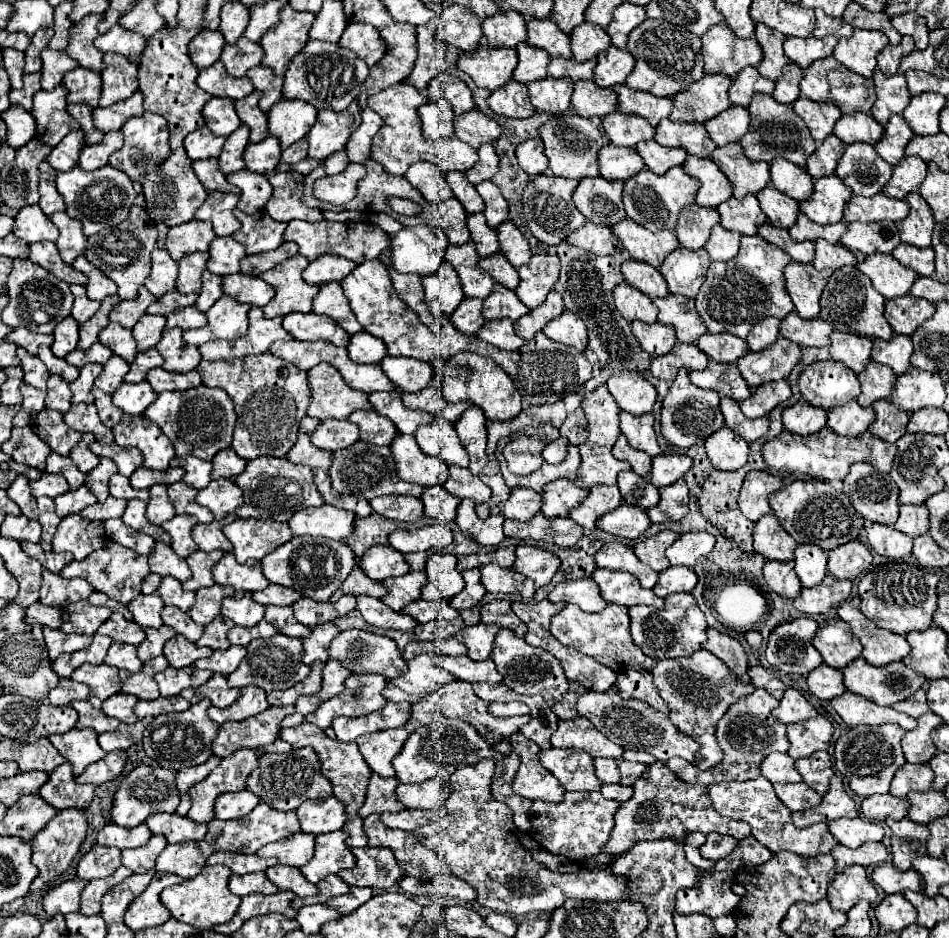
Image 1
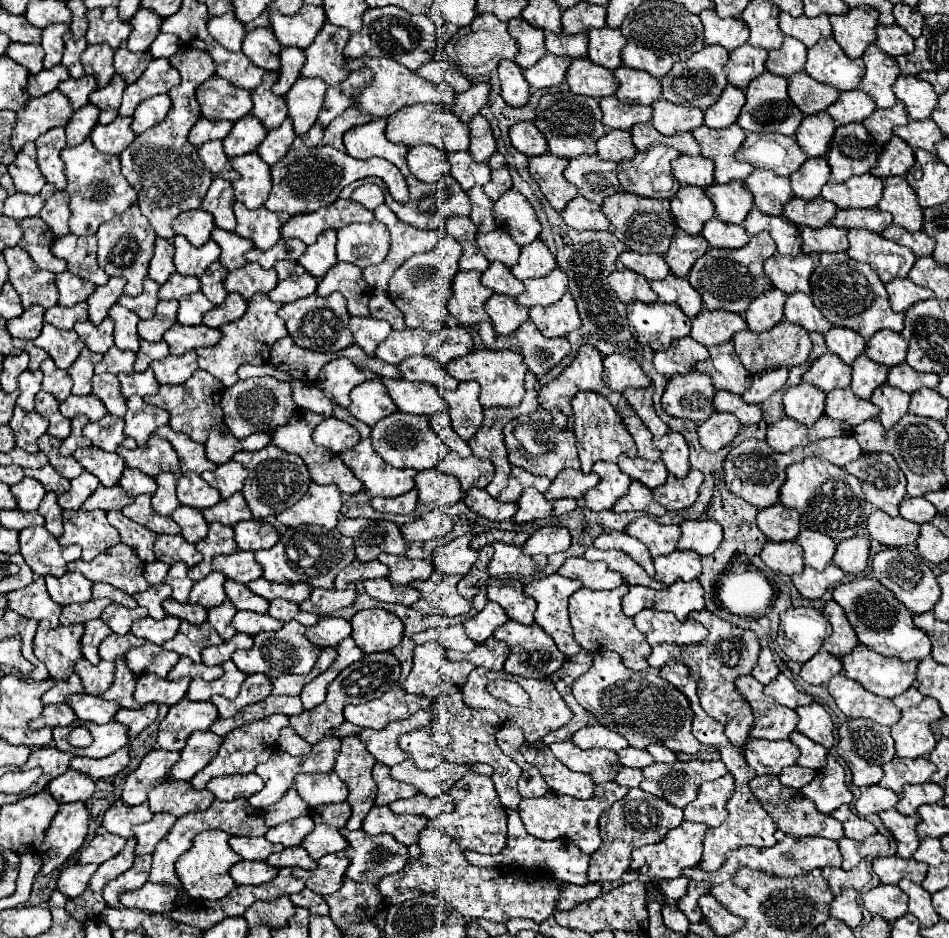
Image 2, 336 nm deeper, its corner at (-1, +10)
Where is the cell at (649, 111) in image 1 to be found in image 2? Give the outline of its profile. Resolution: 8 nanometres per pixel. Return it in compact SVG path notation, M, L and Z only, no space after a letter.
M625 66L613 70L613 74L619 82L619 90L615 92L615 96L621 102L651 106L655 100L661 98L661 82L651 74Z

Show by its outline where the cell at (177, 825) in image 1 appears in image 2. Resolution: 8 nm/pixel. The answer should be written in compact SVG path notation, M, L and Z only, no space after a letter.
M167 778L163 784L149 792L149 806L153 814L169 812L173 816L183 816L189 812L203 812L211 806L213 794L209 790L195 790L189 782Z

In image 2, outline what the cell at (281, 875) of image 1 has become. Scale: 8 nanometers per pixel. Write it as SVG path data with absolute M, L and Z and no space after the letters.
M301 846L285 848L279 854L271 854L267 858L267 864L275 866L275 868L295 868L295 866L299 866L299 868L305 868L305 870L313 870L317 866L317 862Z

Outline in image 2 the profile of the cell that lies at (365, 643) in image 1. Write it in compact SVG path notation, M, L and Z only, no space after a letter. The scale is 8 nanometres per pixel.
M361 610L351 618L357 648L365 654L393 650L403 638L403 622L387 610Z

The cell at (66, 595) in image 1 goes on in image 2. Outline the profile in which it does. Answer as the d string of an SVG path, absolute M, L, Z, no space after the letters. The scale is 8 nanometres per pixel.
M65 572L61 578L45 576L45 582L49 596L61 606L67 606L71 602L87 602L91 598L93 582L79 572Z

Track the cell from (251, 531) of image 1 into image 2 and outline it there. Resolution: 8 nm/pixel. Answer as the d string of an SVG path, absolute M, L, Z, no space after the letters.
M247 520L235 524L235 542L239 550L265 550L277 544L279 532L265 520Z

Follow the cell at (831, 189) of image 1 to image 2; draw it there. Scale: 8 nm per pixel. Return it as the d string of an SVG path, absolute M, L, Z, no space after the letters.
M809 158L805 164L791 176L791 186L797 198L815 200L821 196L823 184L831 178L829 164L825 158Z

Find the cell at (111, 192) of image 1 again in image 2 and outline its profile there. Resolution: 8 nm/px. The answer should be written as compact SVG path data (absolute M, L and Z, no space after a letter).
M85 140L81 146L75 148L65 148L61 152L61 160L65 162L65 176L67 176L65 190L71 196L69 228L75 236L95 234L99 224L113 220L115 216L123 214L131 204L137 202L137 192L127 184L121 172L119 158L99 152L91 144L91 140Z

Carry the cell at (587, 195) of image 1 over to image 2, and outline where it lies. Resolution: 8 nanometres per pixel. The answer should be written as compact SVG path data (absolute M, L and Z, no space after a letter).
M577 156L569 160L565 178L577 186L581 196L601 204L607 196L613 196L621 190L615 170L615 162L601 160L599 156Z

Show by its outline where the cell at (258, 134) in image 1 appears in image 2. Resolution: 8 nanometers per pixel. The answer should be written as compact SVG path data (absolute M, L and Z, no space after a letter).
M265 72L263 82L251 92L253 94L253 110L251 114L261 120L267 130L277 128L287 118L287 104L283 96L275 96L271 86L277 80L277 72Z

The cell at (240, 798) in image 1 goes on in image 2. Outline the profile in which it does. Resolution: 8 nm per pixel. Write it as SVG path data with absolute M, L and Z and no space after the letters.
M237 774L237 776L221 776L207 784L207 790L215 796L215 800L235 800L235 798L249 798L263 788L263 780L251 774Z

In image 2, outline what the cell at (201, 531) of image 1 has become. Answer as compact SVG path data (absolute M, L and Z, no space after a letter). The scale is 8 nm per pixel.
M235 492L231 498L221 500L219 504L201 510L203 518L213 524L213 522L223 522L227 526L235 526L241 520L251 520L251 510L247 510L247 502L243 500L241 492Z

